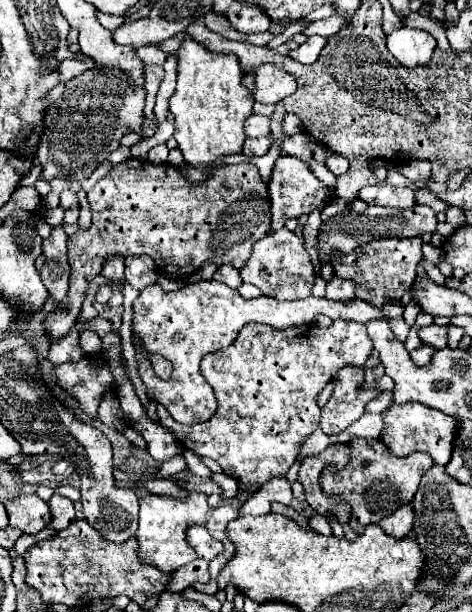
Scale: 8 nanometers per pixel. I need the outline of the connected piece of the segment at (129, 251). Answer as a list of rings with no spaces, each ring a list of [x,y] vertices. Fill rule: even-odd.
[[[128,158],[116,164],[98,184],[88,192],[88,204],[92,210],[92,226],[88,230],[78,230],[68,240],[68,260],[70,260],[70,290],[58,310],[46,318],[46,332],[52,336],[52,342],[62,338],[78,318],[78,310],[86,298],[90,282],[102,272],[104,262],[112,254],[134,256],[146,254],[154,260],[156,268],[168,276],[190,276],[200,270],[204,262],[214,262],[216,266],[230,264],[242,268],[250,256],[252,246],[270,232],[270,204],[268,186],[264,184],[258,168],[254,164],[242,162],[232,166],[216,168],[206,182],[190,182],[180,170],[172,164],[152,164],[148,160]]]

